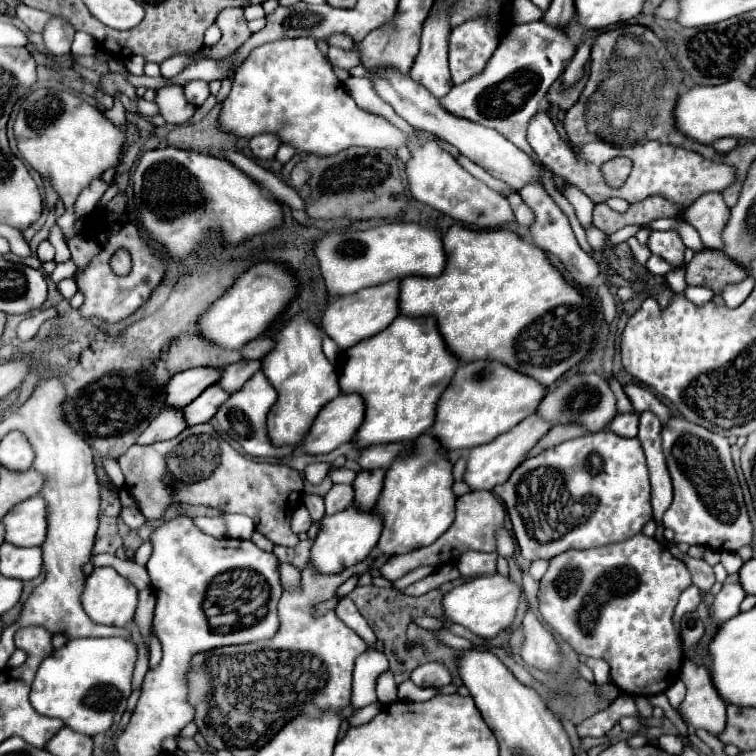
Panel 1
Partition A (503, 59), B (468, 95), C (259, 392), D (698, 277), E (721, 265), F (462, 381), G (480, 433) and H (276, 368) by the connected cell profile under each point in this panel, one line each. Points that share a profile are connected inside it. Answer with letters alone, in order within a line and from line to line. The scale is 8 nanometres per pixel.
A B
C
D E
F G
H

